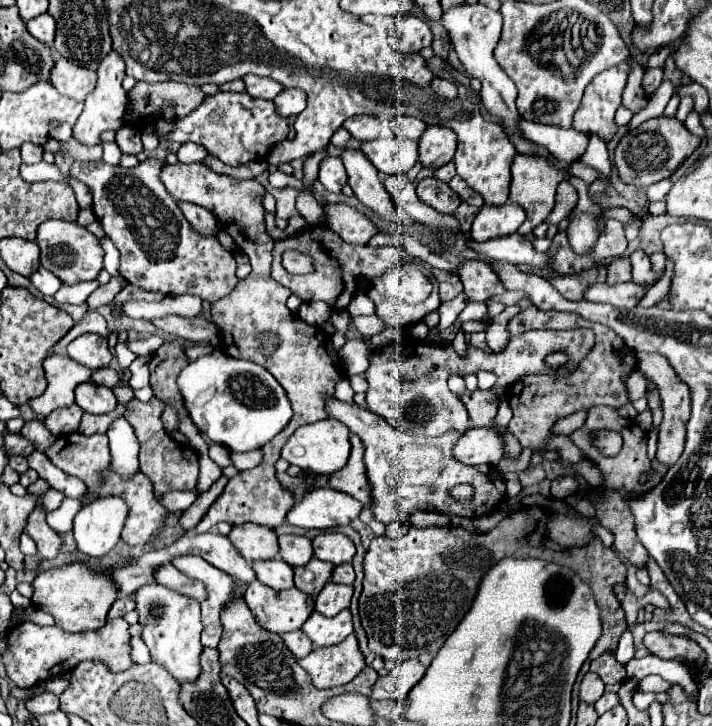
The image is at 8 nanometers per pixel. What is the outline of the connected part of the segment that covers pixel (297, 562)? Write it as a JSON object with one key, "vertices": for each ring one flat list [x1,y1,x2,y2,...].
{"vertices":[[284,534,284,536,278,536,278,544,280,544,280,558,292,568,304,566,314,554,312,540,306,536]]}

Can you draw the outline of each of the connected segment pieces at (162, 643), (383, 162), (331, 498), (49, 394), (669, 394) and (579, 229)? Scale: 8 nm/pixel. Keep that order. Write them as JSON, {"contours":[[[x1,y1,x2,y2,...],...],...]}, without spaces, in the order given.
{"contours":[[[146,584,134,592,138,624,142,626,142,640,150,650,152,662,166,668,176,680,196,680,200,676,200,602,178,594,160,584]],[[400,138,364,142,362,152,382,174,406,174,418,160,418,144]],[[314,488,304,494,304,498,292,506,286,522,300,528,334,528,350,524,362,510,362,504,352,496,332,490]],[[48,356,43,362,47,380,46,392,28,404,40,416,48,416,56,408,74,404,74,388,80,382,88,382,92,370,74,362,68,356]],[[640,352,638,356,638,366,644,370,646,378,650,382,656,384,656,388,660,390,660,398,662,398,662,408,664,408,664,420,658,426,660,430,660,438,658,438,658,452,656,452,656,460,662,464,676,464,676,460,680,458,682,450,684,450,684,442,686,442,686,422,690,418,690,390,688,386,676,376,676,372,672,370,672,366,668,364,668,360,660,354,648,354,648,352]],[[568,176,566,180,578,190,578,202,574,206,574,212,570,214,570,224,566,230,568,242,572,244,572,250,582,256,592,252,600,236,598,224,600,224,600,218,604,216,604,210,588,196,588,184,582,178]]]}

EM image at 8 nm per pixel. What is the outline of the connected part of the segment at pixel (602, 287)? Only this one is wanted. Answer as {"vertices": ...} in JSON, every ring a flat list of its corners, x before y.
{"vertices":[[596,282,584,290,584,300,606,302,618,308,634,308,638,304,638,298,642,296,644,296,644,288,634,282,624,282,624,284]]}

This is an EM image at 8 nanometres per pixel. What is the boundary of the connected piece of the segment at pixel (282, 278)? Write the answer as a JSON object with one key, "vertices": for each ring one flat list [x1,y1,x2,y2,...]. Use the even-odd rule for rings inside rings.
{"vertices":[[314,226,314,228,306,228,304,232,278,240,274,244,274,262,272,262,272,278,276,282,280,282,282,286,294,288,296,286,296,296,300,296,304,302,316,302,322,300,326,302,332,310,344,310,350,304,350,298,356,290,356,280,358,278,376,278,382,276,382,272,386,272,388,268,394,268,396,264,402,264,402,254,398,248,394,246,386,246,386,248,372,248,368,244,358,246,358,244,348,244,344,240,340,240,340,236,336,236,332,230,328,230,326,226],[284,250,298,250,304,254,310,254,314,258,316,264,316,272,306,274,306,276,292,276,284,270,282,266,282,252]]}

